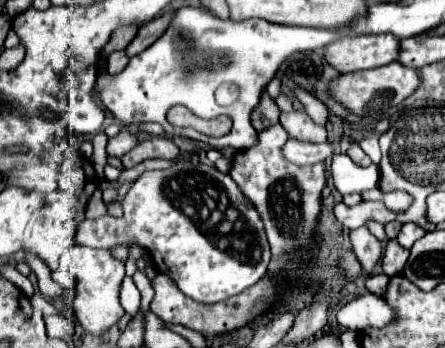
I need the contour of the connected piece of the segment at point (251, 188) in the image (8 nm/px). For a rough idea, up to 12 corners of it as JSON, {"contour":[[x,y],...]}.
{"contour":[[281,124],[233,156],[273,254],[313,244],[325,164],[283,158]]}

